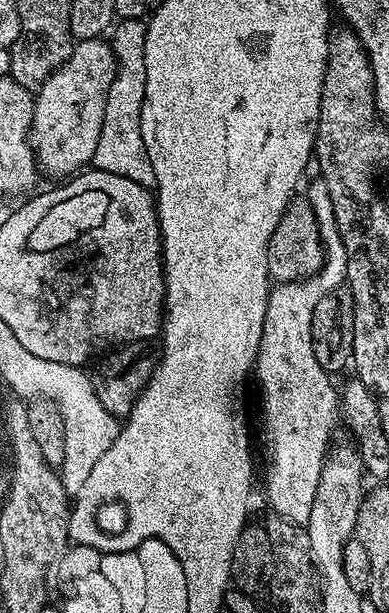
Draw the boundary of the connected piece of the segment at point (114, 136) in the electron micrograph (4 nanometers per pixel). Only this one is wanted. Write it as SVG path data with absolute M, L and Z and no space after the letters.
M139 17L123 18L111 30L110 44L116 56L116 74L114 83L110 83L110 91L106 95L106 115L102 119L102 127L98 135L98 147L94 147L91 164L102 171L110 171L110 175L122 175L126 179L134 179L134 183L145 187L155 186L154 167L150 167L150 155L146 155L146 143L142 143L142 99L146 95L146 31L147 24Z

